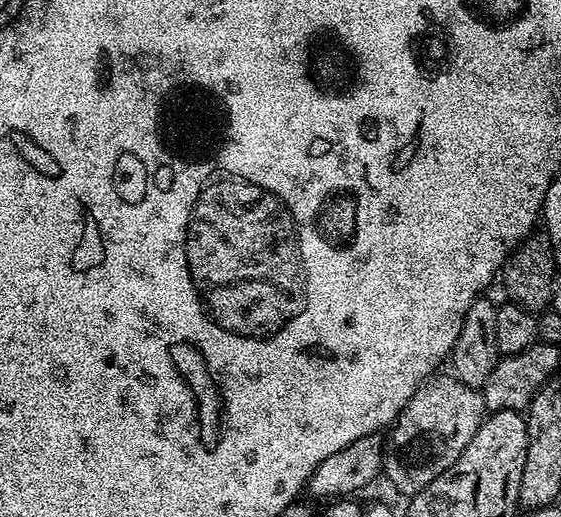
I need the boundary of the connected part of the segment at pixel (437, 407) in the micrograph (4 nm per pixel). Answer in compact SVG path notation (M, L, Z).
M450 374L430 377L396 418L391 437L386 437L382 475L397 491L404 492L404 497L414 496L461 458L484 419L482 391L465 386Z

